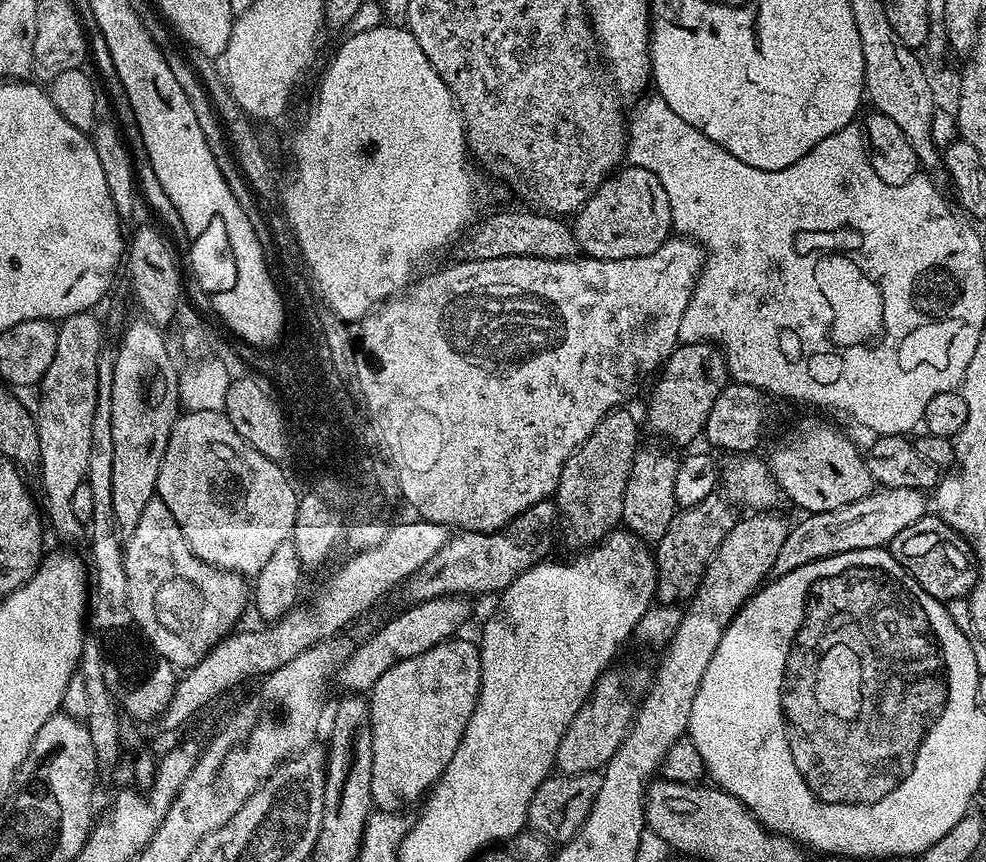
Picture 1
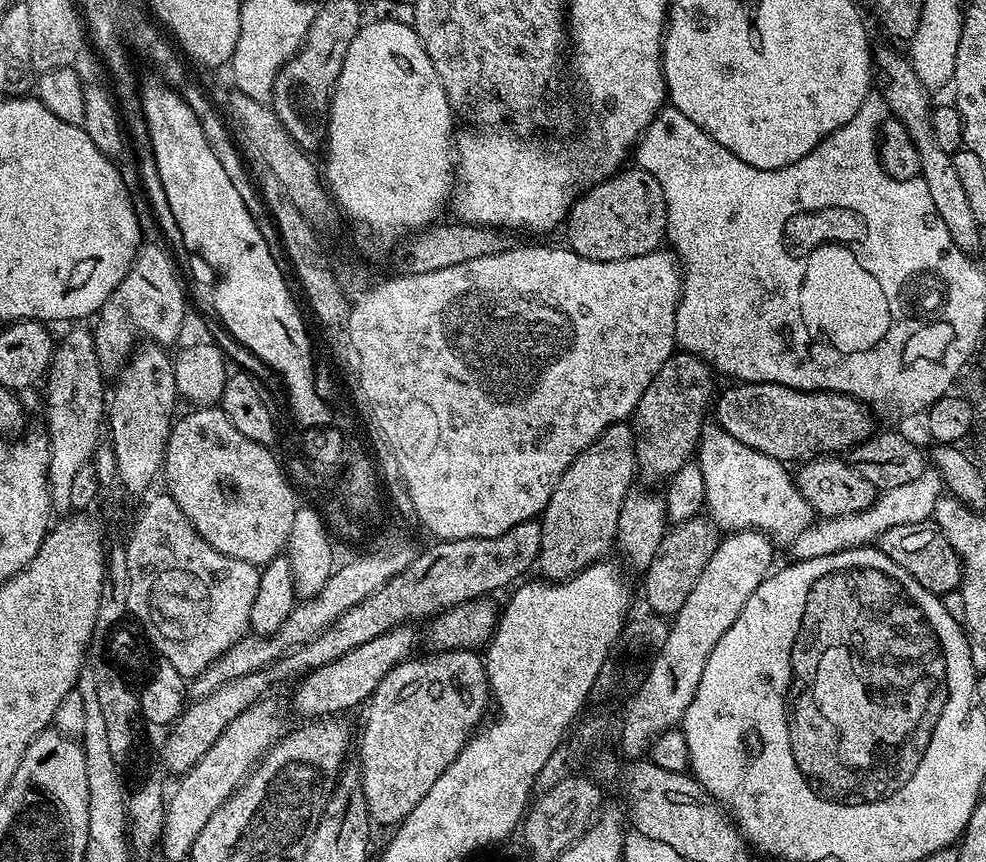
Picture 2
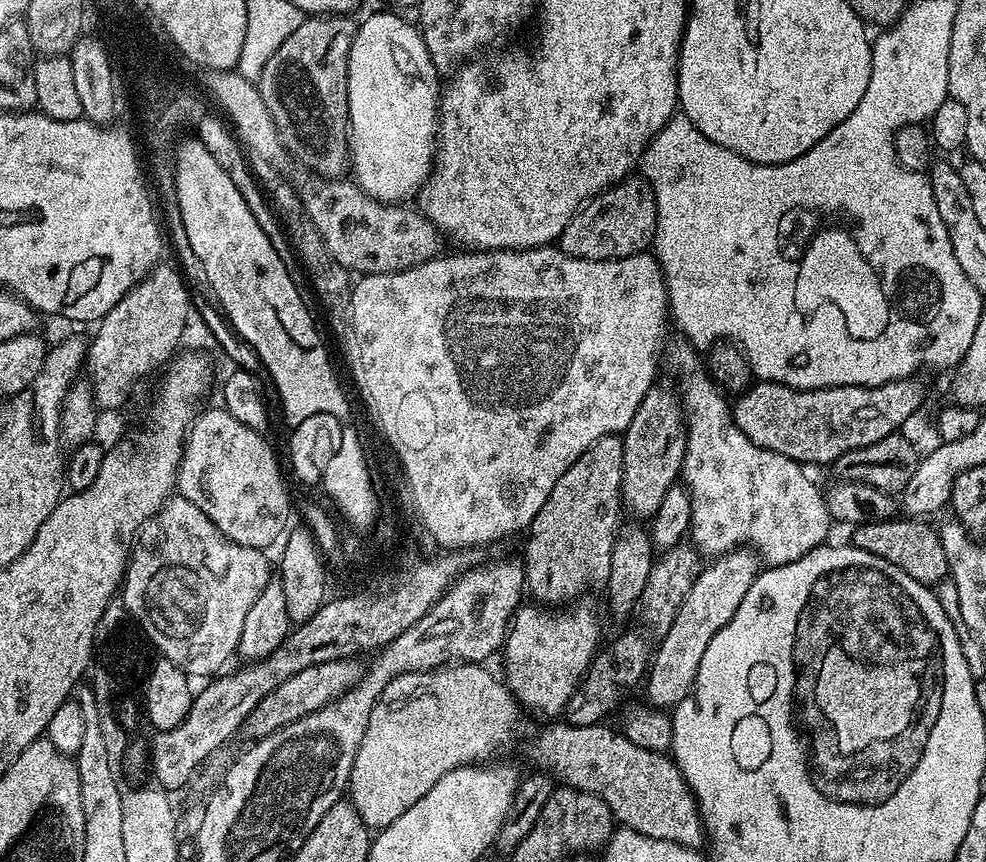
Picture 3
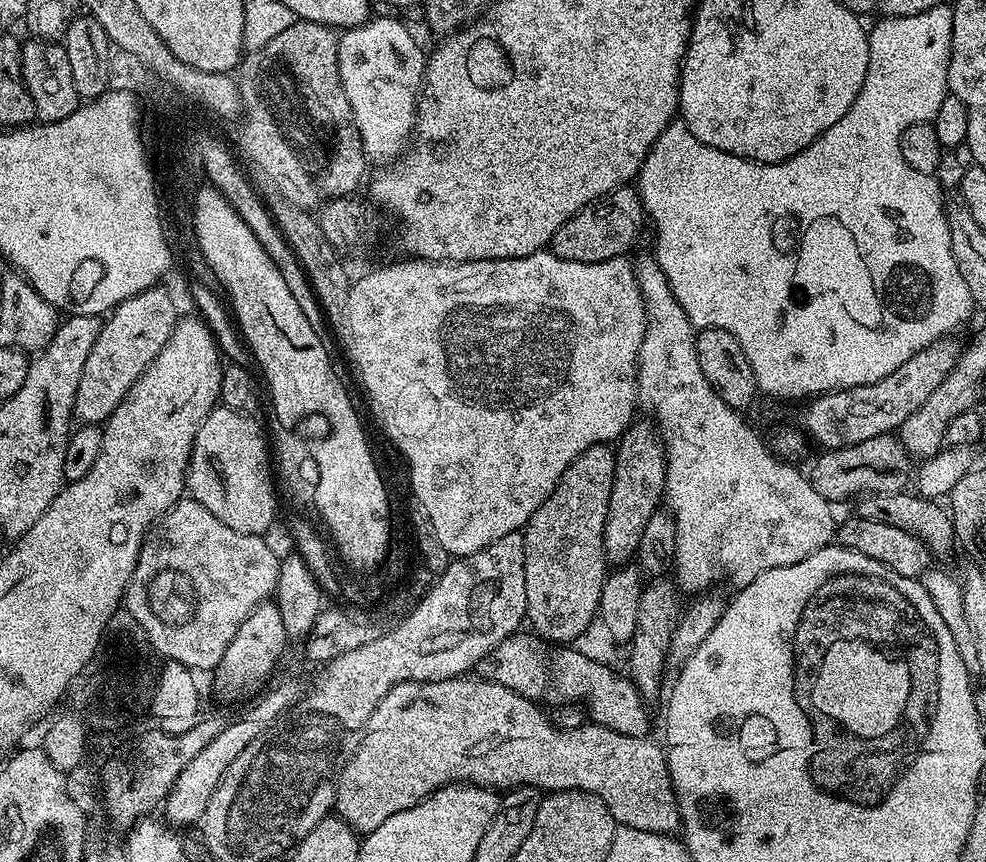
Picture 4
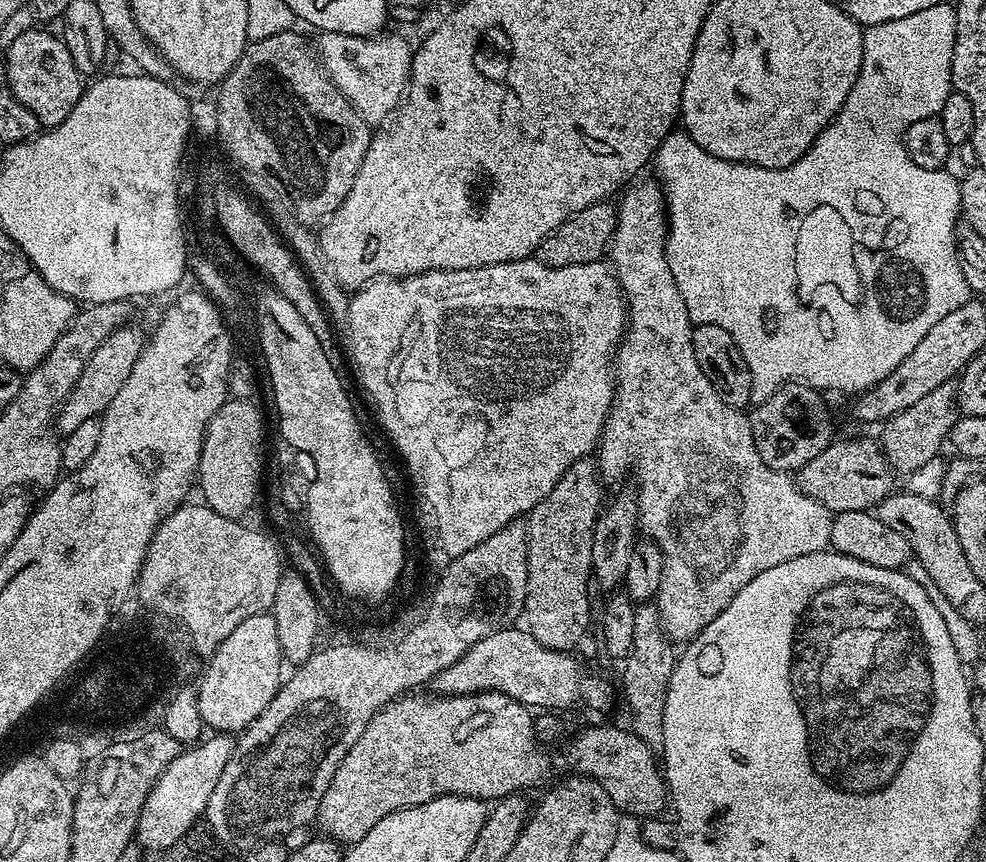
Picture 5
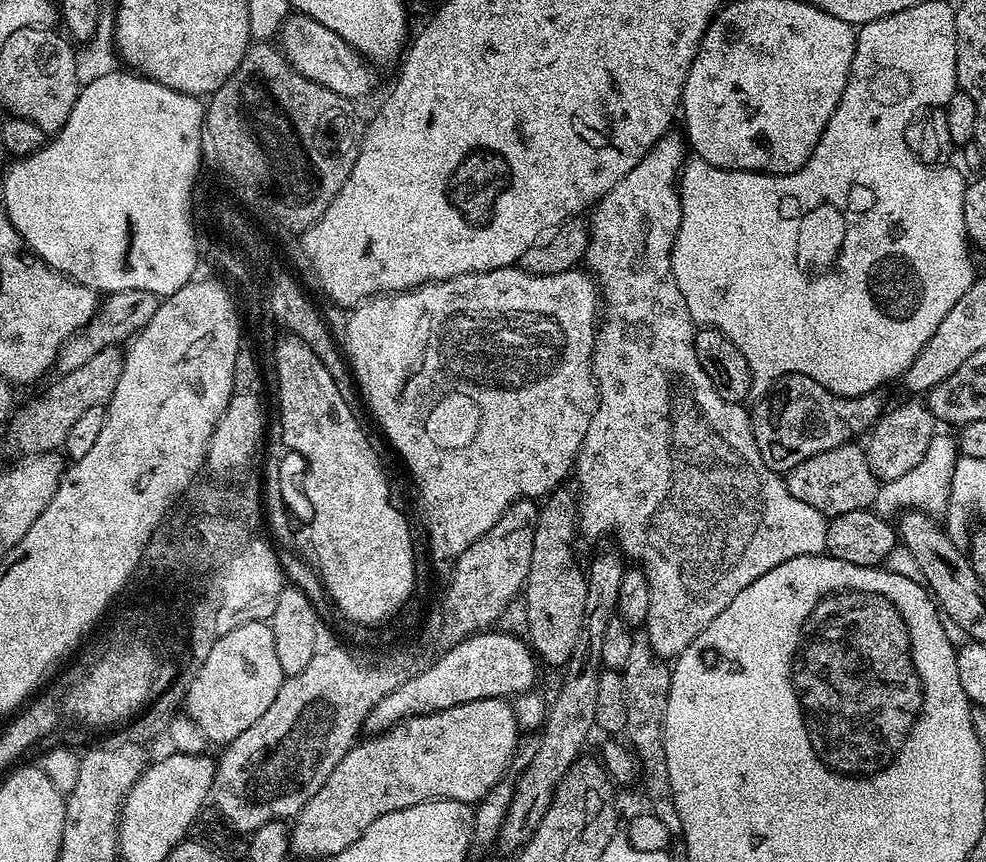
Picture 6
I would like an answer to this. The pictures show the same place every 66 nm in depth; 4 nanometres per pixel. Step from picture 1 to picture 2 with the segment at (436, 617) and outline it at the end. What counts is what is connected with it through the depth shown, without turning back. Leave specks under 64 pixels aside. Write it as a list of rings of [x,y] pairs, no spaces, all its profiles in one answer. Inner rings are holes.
[[[411,623],[401,624],[378,638],[370,638],[370,642],[362,642],[362,646],[354,646],[354,650],[342,654],[342,658],[334,662],[326,662],[326,666],[311,669],[297,683],[301,684],[292,696],[297,714],[304,716],[300,718],[332,718],[371,700],[378,682],[382,682],[382,678],[386,678],[394,666],[413,655],[416,632],[412,628],[415,627]]]

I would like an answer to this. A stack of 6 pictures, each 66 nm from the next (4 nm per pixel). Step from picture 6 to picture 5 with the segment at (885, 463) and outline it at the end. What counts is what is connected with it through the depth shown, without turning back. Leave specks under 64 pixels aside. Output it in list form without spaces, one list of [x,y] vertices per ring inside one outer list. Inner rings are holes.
[[[949,382],[938,386],[938,390],[930,390],[930,394],[918,398],[914,406],[890,417],[883,425],[884,437],[879,437],[878,443],[883,448],[884,456],[890,462],[893,473],[911,474],[926,466],[926,462],[937,459],[941,455],[940,447],[945,447],[957,415],[956,385]]]

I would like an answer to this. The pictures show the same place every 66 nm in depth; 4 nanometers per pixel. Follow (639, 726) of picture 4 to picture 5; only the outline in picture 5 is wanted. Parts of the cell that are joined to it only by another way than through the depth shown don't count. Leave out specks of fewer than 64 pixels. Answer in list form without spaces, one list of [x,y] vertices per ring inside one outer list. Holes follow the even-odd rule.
[[[520,626],[500,628],[494,634],[482,638],[482,642],[474,642],[470,650],[466,650],[456,662],[446,666],[446,670],[442,670],[432,679],[431,691],[442,696],[472,696],[475,692],[501,692],[532,710],[561,710],[560,708],[572,708],[575,704],[585,704],[592,712],[604,712],[611,706],[612,688],[602,677],[587,672],[575,660],[575,655],[550,650],[542,646],[542,642],[538,642],[523,627],[516,627]]]

